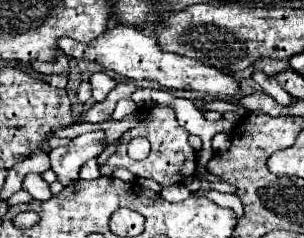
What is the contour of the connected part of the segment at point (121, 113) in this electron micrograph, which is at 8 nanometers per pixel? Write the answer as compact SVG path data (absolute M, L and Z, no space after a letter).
M121 99L113 111L113 119L123 119L125 115L137 111L137 105L131 101L131 99Z

